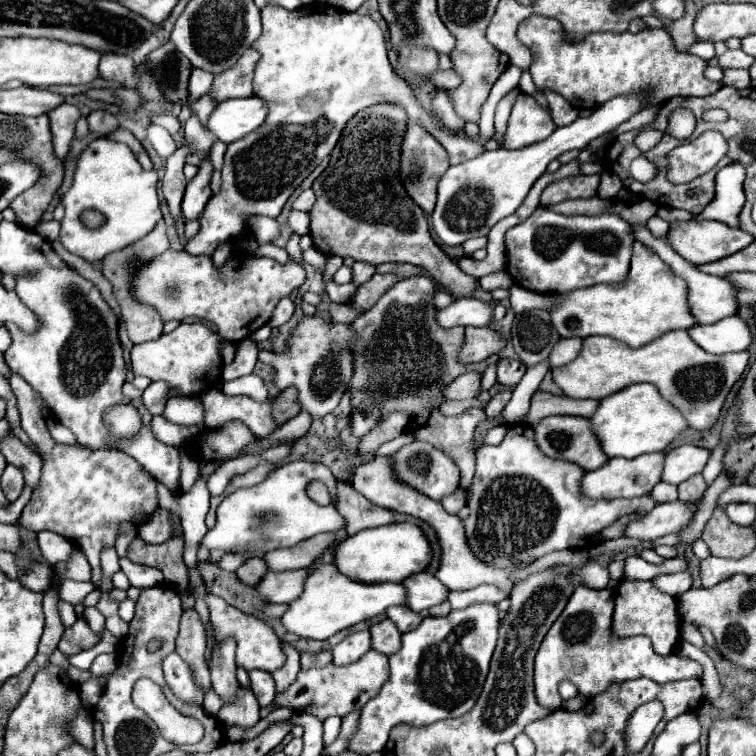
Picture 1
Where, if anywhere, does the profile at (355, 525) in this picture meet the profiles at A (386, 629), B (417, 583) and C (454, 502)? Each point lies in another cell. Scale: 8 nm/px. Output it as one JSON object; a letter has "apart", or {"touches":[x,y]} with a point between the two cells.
{"A":"apart","B":"apart","C":"apart"}

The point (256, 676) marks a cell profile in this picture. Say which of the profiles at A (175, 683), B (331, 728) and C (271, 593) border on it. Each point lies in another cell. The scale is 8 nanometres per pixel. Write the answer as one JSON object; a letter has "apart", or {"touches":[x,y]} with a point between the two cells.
{"A":"apart","B":"apart","C":"apart"}

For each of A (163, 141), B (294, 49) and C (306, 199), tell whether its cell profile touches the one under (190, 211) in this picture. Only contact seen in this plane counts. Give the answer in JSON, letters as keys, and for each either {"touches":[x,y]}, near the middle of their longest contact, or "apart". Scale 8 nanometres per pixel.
{"A":"apart","B":{"touches":[205,206]},"C":"apart"}

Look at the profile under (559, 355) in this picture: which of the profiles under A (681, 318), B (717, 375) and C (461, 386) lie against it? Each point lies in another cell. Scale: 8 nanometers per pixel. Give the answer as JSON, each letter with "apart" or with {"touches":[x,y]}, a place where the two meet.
{"A":{"touches":[572,336]},"B":{"touches":[572,359]},"C":"apart"}

